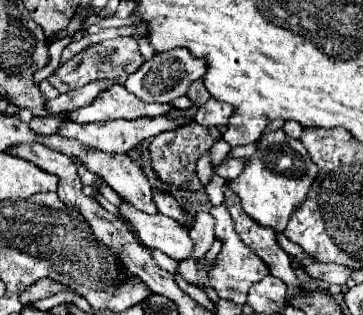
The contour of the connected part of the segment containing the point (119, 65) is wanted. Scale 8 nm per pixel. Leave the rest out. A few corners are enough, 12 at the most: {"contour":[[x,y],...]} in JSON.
{"contour":[[136,38],[78,52],[48,80],[58,92],[94,80],[124,84],[144,58]]}

